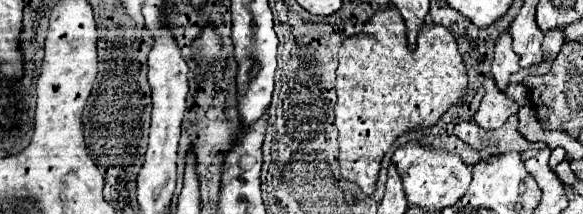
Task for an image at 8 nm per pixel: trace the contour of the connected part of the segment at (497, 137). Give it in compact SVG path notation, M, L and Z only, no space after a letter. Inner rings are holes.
M512 114L508 122L496 130L484 130L476 122L458 122L454 126L454 134L474 150L484 150L490 156L512 150L524 152L532 148L532 144L518 132L517 114Z

